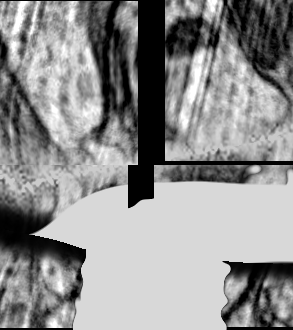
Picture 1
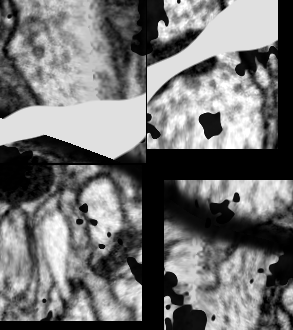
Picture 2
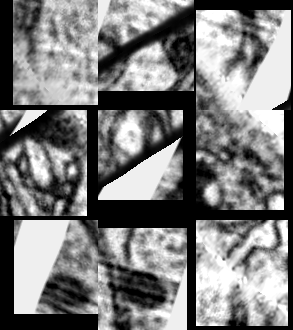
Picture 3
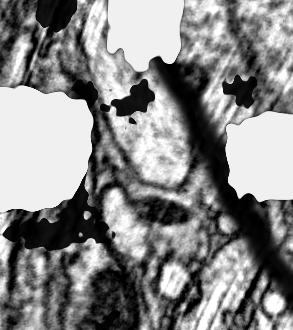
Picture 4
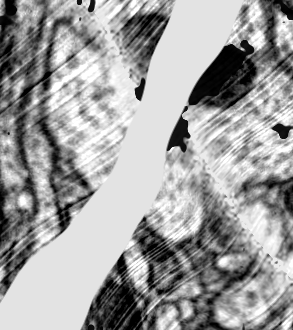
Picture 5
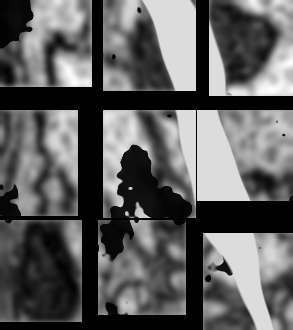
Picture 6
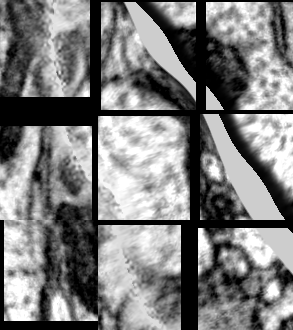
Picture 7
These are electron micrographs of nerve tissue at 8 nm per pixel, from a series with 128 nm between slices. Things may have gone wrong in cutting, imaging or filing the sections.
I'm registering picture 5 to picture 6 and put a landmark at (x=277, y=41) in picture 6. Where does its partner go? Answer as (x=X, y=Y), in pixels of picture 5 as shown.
(x=261, y=79)

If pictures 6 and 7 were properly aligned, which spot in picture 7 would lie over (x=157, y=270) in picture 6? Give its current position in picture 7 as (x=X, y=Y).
(x=175, y=271)

